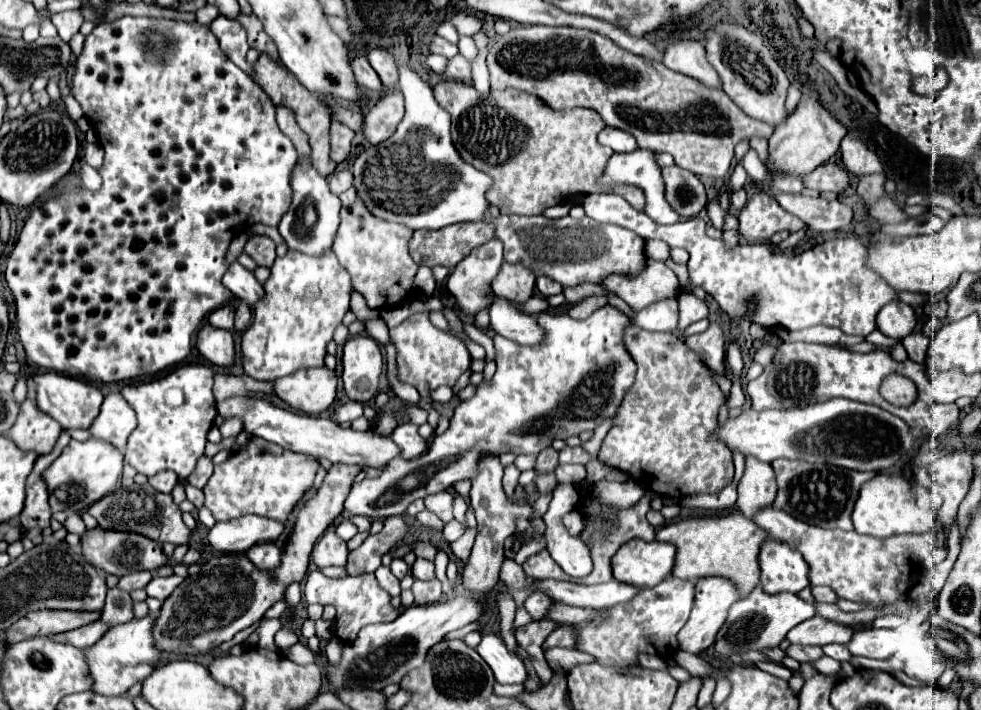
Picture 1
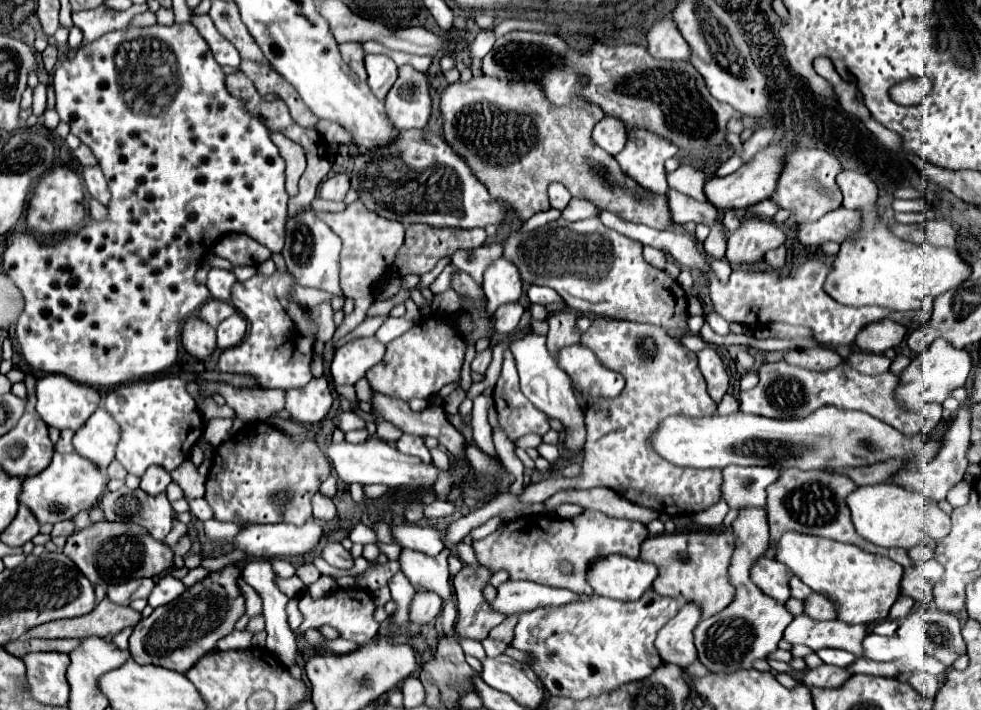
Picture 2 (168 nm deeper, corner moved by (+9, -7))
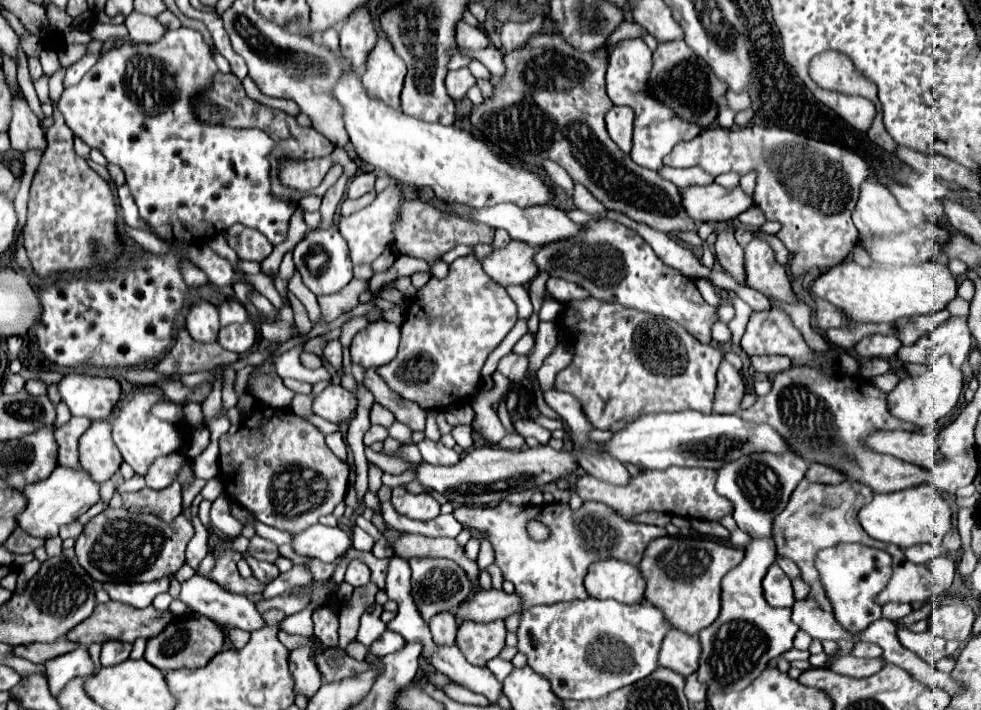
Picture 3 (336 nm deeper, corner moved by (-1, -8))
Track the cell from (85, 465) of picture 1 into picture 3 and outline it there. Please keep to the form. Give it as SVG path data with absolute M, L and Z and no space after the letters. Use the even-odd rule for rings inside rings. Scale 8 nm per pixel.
M55 468L51 472L49 478L45 478L43 482L35 482L29 484L23 490L25 498L27 498L27 506L23 512L19 512L17 518L17 526L37 538L53 538L59 534L59 528L77 520L81 514L85 514L97 500L99 500L99 484L95 484L87 472L83 472L81 468L71 470L71 468Z

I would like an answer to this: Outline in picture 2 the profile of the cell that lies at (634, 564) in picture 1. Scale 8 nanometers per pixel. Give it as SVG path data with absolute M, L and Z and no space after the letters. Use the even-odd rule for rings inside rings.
M607 555L591 565L587 581L601 597L633 601L651 589L655 577L657 567L653 563L625 555Z

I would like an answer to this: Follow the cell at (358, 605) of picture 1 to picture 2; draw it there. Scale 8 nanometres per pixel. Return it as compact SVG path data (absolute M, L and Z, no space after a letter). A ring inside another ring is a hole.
M335 589L331 593L327 593L321 599L313 599L307 591L299 597L299 611L303 613L303 623L299 627L299 631L303 633L305 629L313 627L321 627L321 625L331 625L333 629L339 631L341 639L353 641L353 643L367 643L371 641L377 633L379 633L379 623L373 619L373 611L375 611L375 601L371 597L371 593L367 589Z

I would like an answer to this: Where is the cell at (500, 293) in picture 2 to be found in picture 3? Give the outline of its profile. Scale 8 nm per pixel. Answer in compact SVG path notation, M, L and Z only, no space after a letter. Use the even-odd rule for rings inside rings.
M511 240L507 246L499 248L497 252L491 252L485 260L481 260L481 266L487 276L491 276L501 286L527 286L539 272L533 256L535 248L519 240Z

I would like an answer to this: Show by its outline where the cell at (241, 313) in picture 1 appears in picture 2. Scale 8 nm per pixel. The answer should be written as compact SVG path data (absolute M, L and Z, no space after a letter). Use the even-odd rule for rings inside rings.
M239 313L231 315L229 319L221 321L221 325L217 327L217 347L219 349L235 347L245 337L245 331L247 331L245 319Z

